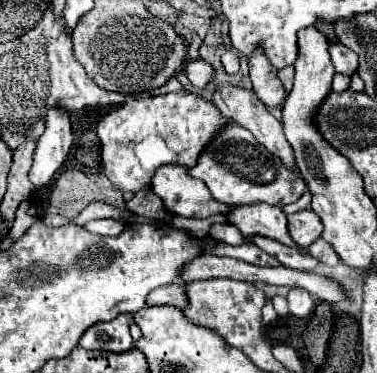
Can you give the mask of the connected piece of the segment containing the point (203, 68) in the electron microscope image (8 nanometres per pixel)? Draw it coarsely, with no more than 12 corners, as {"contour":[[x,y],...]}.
{"contour":[[200,59],[186,61],[186,73],[196,87],[212,77],[212,67]]}

